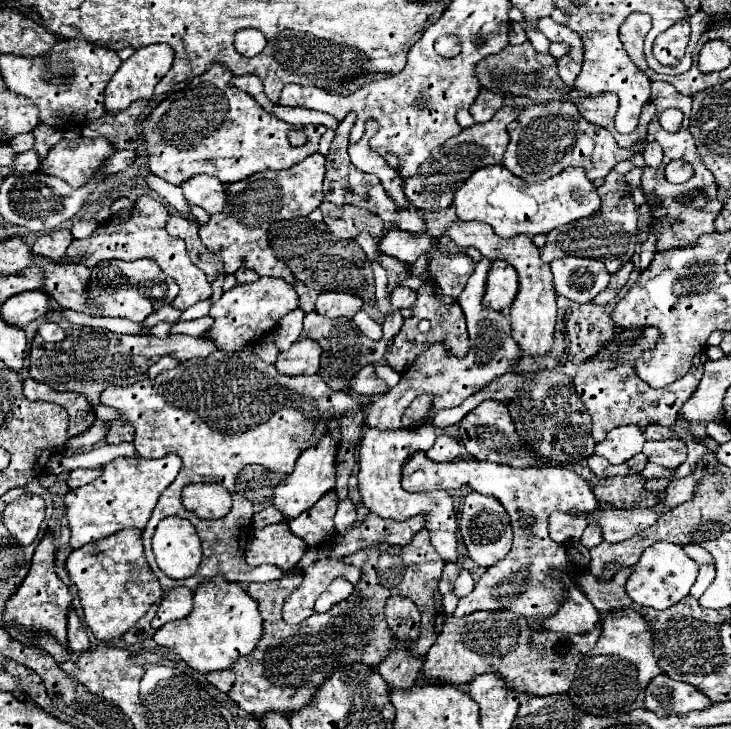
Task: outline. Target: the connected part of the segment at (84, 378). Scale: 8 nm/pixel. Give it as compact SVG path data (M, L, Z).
M78 327L66 335L60 343L46 343L40 335L34 337L30 349L30 377L50 385L54 391L74 391L86 395L88 403L96 407L100 395L110 385L130 385L144 379L148 367L156 363L162 355L170 355L178 361L192 357L208 357L218 347L206 337L172 335L168 339L158 339L154 335L116 335L106 329Z

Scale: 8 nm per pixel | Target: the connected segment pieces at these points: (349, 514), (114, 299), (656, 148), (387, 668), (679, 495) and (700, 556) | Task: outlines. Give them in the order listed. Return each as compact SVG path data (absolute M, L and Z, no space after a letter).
M342 501L338 503L338 511L334 517L334 529L336 533L346 533L354 525L354 503L352 501Z
M136 259L136 261L100 261L92 267L92 279L88 283L88 299L96 303L96 309L106 317L124 317L134 323L142 323L146 315L158 311L162 305L178 295L178 285L172 277L160 271L154 259Z
M650 143L646 149L644 149L644 161L646 165L650 167L658 167L662 163L663 151L658 143Z
M404 647L398 649L398 653L392 653L384 659L384 663L378 665L378 673L382 679L388 683L388 687L400 687L400 689L410 689L416 685L420 677L420 665L424 657L416 659L412 657Z
M686 477L686 479L678 479L678 481L672 481L668 487L666 487L666 493L664 493L664 503L660 503L664 509L672 509L684 501L688 501L694 493L694 487L696 487L696 481L692 477Z
M682 545L682 549L684 549L686 553L690 553L690 557L692 557L696 563L714 563L712 557L710 557L702 547L698 547L698 545Z

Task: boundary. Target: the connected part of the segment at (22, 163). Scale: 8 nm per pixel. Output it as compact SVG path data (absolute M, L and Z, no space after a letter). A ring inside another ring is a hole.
M30 149L26 153L16 153L14 155L14 169L16 171L28 171L28 173L32 173L32 171L38 169L38 163L40 163L40 159L36 155L36 149Z

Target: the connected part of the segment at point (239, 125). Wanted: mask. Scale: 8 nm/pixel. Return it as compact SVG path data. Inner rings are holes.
M212 63L212 67L196 77L196 85L190 85L182 89L182 95L170 95L162 103L156 105L156 109L142 121L142 137L146 143L148 151L148 163L152 175L164 177L164 181L172 185L180 185L186 179L194 175L212 175L218 177L222 183L234 183L240 179L246 179L254 175L256 171L264 169L288 169L294 163L300 163L308 155L318 151L318 141L326 127L322 125L304 125L304 127L294 127L282 119L276 119L274 115L266 113L248 93L240 91L238 87L230 85L232 81L232 71L224 67L222 63ZM300 129L306 133L308 143L294 147L288 141L288 131Z

